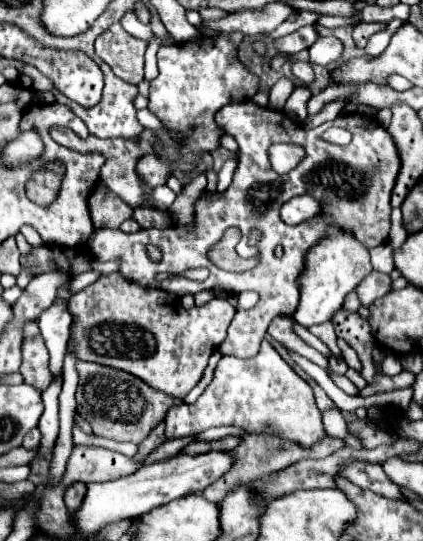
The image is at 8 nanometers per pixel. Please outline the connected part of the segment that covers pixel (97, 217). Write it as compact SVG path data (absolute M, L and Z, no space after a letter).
M110 189L96 191L90 195L90 213L94 221L94 229L118 229L122 221L132 217L132 207L126 205L116 193Z

